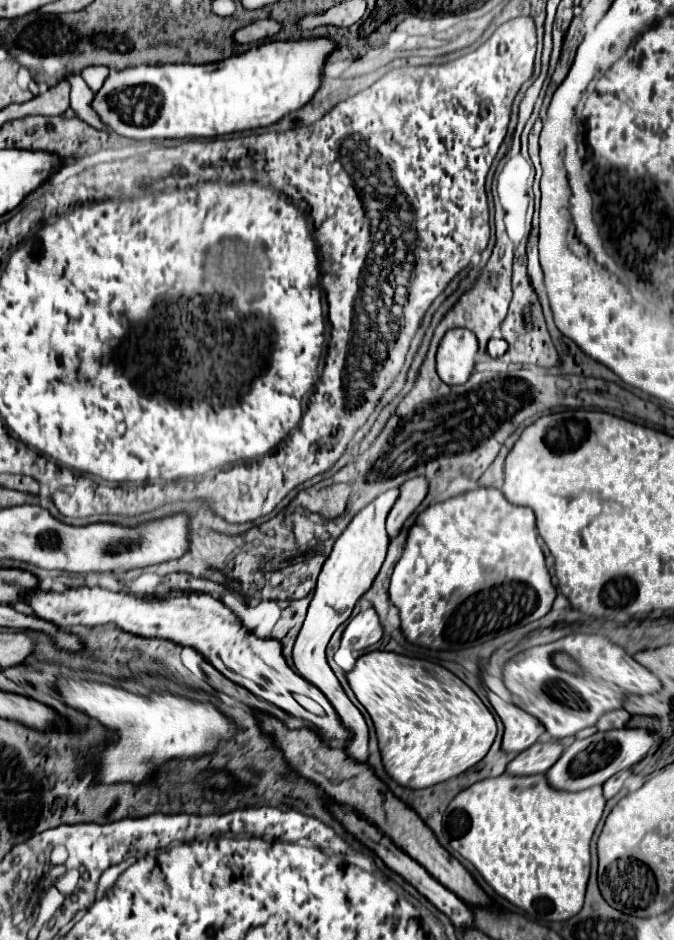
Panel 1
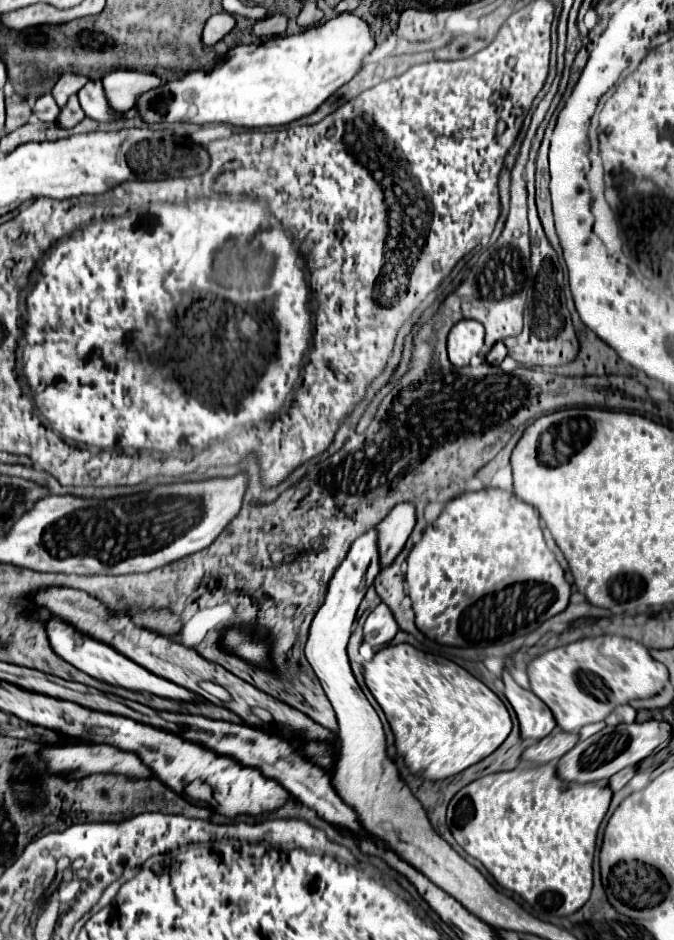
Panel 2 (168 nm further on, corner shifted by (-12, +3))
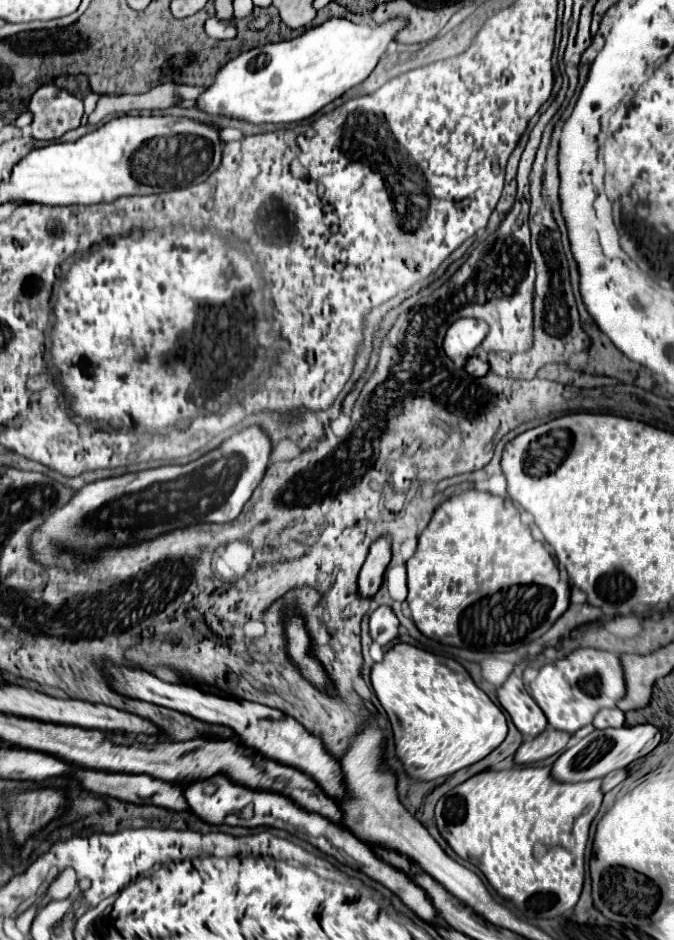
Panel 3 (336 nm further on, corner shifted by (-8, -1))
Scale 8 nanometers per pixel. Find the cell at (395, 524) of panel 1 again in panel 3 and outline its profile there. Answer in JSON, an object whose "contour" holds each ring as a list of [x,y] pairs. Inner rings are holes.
{"contour":[[[382,535],[370,545],[368,557],[362,565],[362,573],[358,577],[358,587],[364,597],[374,597],[374,593],[380,589],[390,559],[392,559],[392,541],[388,539],[388,535]]]}

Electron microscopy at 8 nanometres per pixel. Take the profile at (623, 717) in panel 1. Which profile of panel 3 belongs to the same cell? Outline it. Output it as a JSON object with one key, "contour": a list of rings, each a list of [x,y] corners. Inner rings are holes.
{"contour":[[[604,709],[598,711],[596,719],[594,719],[594,727],[596,729],[606,729],[606,727],[624,727],[624,711],[620,709]]]}

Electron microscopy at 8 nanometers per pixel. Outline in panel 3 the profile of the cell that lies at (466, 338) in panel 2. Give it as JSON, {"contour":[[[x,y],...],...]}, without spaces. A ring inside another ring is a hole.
{"contour":[[[458,319],[444,337],[444,351],[446,355],[454,359],[466,359],[472,355],[472,351],[482,343],[486,337],[488,325],[478,319]]]}

